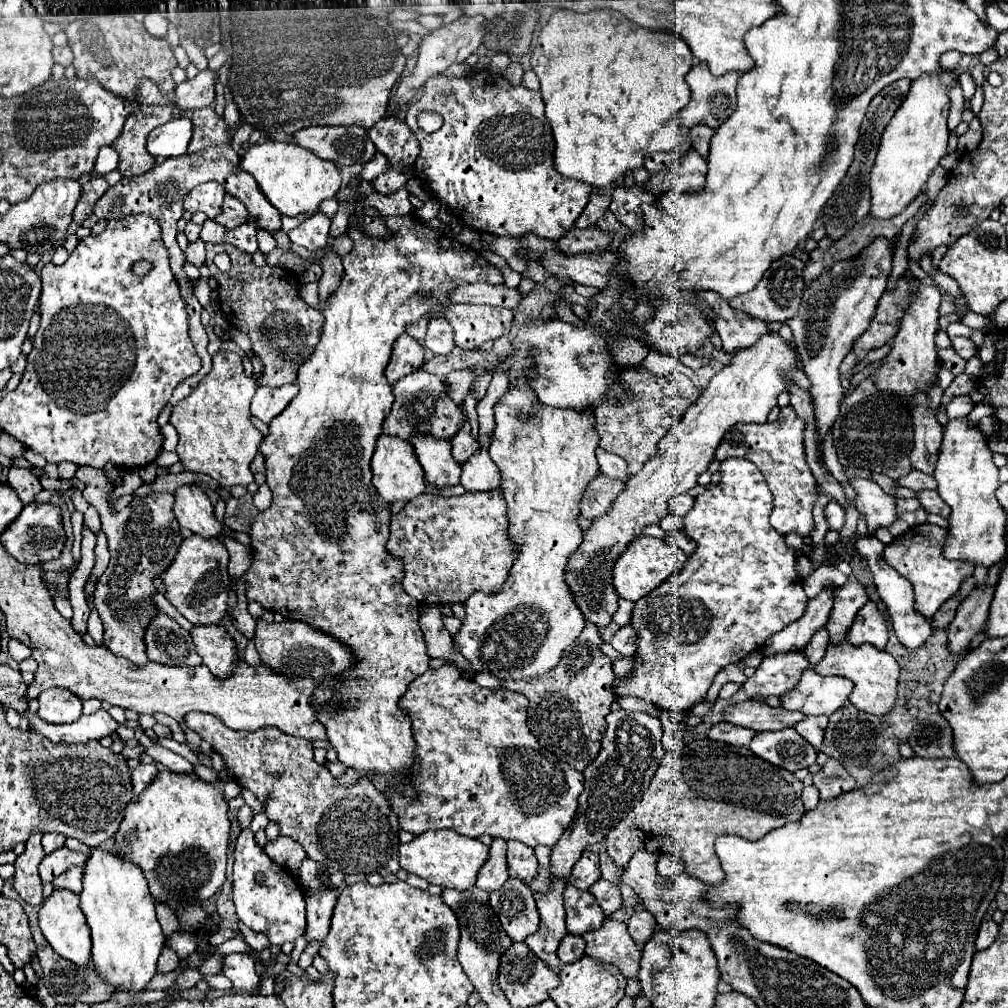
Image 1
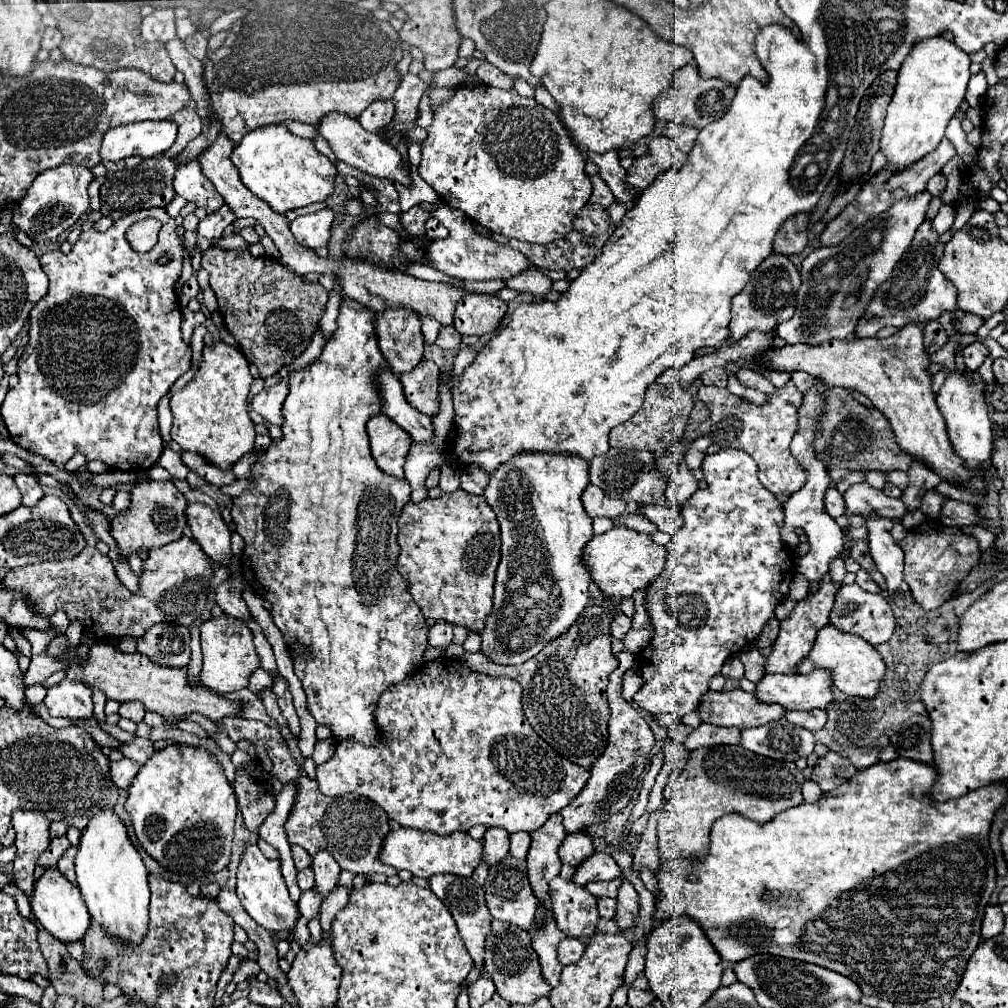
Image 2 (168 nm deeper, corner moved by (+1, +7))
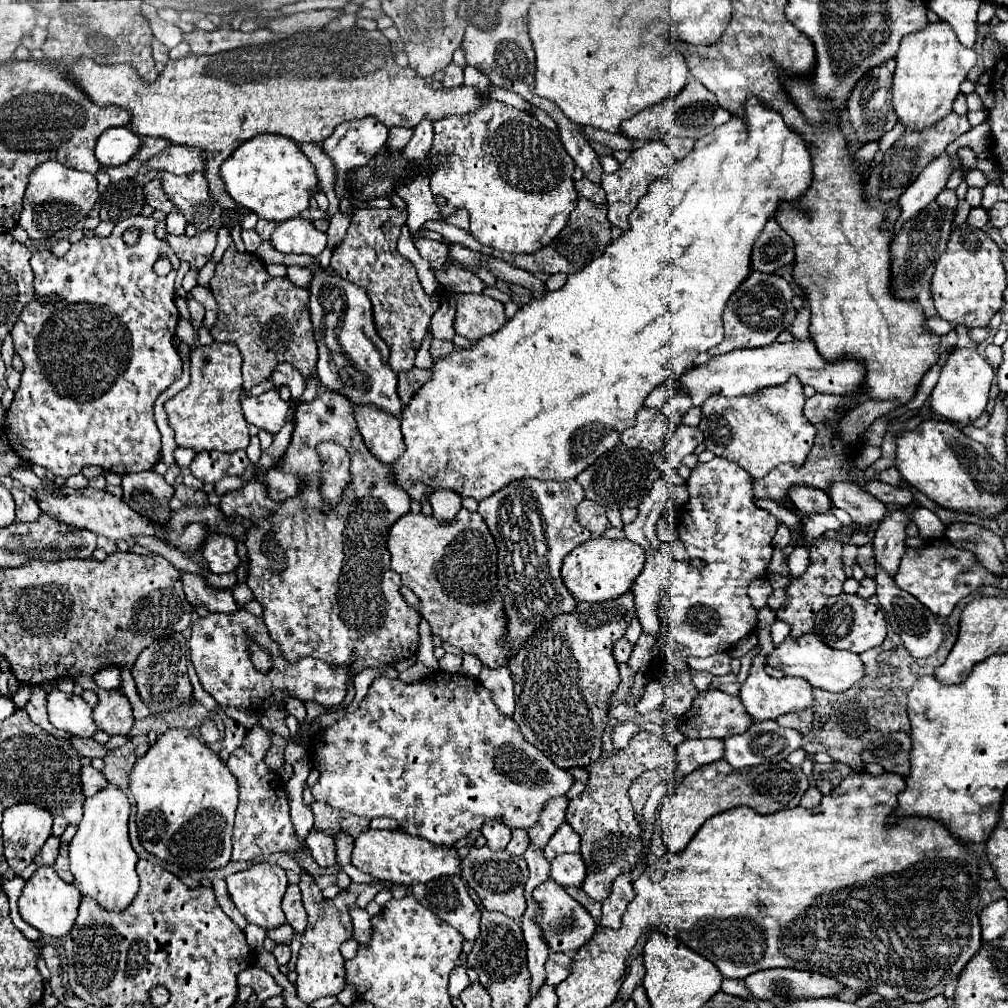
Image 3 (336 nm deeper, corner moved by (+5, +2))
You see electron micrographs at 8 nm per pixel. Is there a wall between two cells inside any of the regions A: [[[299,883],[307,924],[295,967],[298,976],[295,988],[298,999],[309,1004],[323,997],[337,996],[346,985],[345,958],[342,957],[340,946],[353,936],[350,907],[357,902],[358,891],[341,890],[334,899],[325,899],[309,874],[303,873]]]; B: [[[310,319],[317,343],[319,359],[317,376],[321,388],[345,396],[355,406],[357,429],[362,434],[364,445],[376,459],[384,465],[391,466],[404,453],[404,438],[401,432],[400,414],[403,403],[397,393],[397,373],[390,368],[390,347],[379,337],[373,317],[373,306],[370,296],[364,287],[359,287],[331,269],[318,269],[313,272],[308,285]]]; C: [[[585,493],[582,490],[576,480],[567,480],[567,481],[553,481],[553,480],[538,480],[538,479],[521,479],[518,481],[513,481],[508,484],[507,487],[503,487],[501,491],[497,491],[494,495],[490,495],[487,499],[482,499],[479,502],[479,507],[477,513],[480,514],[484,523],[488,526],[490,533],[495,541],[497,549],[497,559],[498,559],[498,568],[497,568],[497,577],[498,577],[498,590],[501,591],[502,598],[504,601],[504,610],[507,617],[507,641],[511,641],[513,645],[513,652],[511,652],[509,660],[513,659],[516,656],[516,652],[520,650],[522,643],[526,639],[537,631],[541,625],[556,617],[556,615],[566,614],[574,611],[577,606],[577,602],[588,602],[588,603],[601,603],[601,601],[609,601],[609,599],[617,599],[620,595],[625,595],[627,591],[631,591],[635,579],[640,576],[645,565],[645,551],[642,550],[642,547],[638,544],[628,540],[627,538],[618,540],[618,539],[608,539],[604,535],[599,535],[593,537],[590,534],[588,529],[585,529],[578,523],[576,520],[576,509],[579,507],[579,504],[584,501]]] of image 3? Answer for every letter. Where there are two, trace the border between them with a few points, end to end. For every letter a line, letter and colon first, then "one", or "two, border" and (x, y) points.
A: one
B: two, border (355, 406), (374, 405), (388, 413), (394, 414), (398, 418)
C: two, border (590, 535), (562, 560), (559, 568), (563, 584), (577, 601)

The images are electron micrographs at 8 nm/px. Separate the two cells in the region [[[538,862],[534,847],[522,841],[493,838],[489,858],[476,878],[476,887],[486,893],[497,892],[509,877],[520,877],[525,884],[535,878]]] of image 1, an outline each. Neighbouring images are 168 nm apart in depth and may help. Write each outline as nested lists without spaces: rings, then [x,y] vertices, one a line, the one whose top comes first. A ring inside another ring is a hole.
[[[493,838],[489,845],[489,858],[477,874],[476,887],[490,894],[497,892],[497,889],[509,879],[507,848],[504,839]]]
[[[509,840],[507,842],[507,864],[510,877],[520,877],[525,884],[535,878],[538,862],[534,847],[529,847],[522,841]]]

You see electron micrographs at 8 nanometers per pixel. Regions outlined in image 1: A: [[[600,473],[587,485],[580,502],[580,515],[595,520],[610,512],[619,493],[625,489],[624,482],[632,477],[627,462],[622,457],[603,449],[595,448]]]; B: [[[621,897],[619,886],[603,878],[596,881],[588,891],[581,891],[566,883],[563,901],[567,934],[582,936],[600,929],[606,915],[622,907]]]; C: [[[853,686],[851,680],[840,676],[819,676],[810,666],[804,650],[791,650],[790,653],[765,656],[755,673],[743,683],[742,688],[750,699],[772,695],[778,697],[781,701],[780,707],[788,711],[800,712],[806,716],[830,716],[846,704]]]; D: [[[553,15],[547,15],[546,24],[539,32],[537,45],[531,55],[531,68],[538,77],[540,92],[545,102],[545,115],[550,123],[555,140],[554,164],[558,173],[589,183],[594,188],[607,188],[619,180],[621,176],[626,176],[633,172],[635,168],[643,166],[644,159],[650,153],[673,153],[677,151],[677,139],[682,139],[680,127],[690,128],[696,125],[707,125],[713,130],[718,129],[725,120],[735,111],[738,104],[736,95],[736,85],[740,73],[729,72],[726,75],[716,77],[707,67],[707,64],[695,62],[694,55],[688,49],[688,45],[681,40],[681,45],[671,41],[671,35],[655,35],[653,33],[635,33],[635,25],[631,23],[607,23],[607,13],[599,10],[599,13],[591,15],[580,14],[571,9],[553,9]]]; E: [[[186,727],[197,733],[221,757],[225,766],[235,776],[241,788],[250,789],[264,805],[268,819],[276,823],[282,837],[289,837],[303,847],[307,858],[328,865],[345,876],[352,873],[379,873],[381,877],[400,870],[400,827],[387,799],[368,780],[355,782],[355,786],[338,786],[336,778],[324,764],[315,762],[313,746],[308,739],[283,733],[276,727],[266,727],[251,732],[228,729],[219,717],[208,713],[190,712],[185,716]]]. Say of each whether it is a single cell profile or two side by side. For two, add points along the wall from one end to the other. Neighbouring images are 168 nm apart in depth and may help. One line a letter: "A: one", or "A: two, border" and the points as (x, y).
A: two, border (600, 473), (612, 477), (624, 481)
B: two, border (588, 890), (598, 903), (605, 915)
C: two, border (811, 667), (801, 675), (792, 688), (778, 697)
D: two, border (695, 62), (685, 75), (689, 99), (677, 114), (676, 119), (680, 126)
E: one

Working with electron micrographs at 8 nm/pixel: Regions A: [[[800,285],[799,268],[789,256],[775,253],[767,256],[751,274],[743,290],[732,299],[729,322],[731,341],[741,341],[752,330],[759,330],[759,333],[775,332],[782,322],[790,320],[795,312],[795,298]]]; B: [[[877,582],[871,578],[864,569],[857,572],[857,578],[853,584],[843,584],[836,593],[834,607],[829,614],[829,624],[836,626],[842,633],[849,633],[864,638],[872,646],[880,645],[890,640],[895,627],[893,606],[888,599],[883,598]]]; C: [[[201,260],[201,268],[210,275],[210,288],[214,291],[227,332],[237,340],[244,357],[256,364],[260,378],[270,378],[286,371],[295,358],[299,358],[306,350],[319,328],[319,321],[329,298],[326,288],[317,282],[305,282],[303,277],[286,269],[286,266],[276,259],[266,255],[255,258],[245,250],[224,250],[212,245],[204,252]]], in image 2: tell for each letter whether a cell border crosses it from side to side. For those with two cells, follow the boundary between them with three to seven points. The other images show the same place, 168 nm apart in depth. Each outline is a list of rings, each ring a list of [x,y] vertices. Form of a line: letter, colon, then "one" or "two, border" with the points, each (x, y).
A: one
B: two, border (854, 583), (865, 591), (878, 593)
C: one

